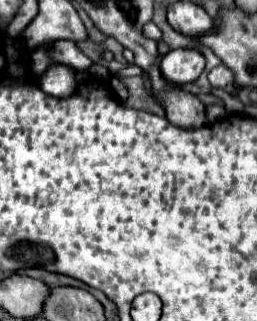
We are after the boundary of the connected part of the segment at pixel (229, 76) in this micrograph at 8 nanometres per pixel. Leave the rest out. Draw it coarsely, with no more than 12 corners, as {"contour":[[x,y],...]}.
{"contour":[[225,65],[209,73],[209,83],[227,93],[237,93],[235,75]]}

